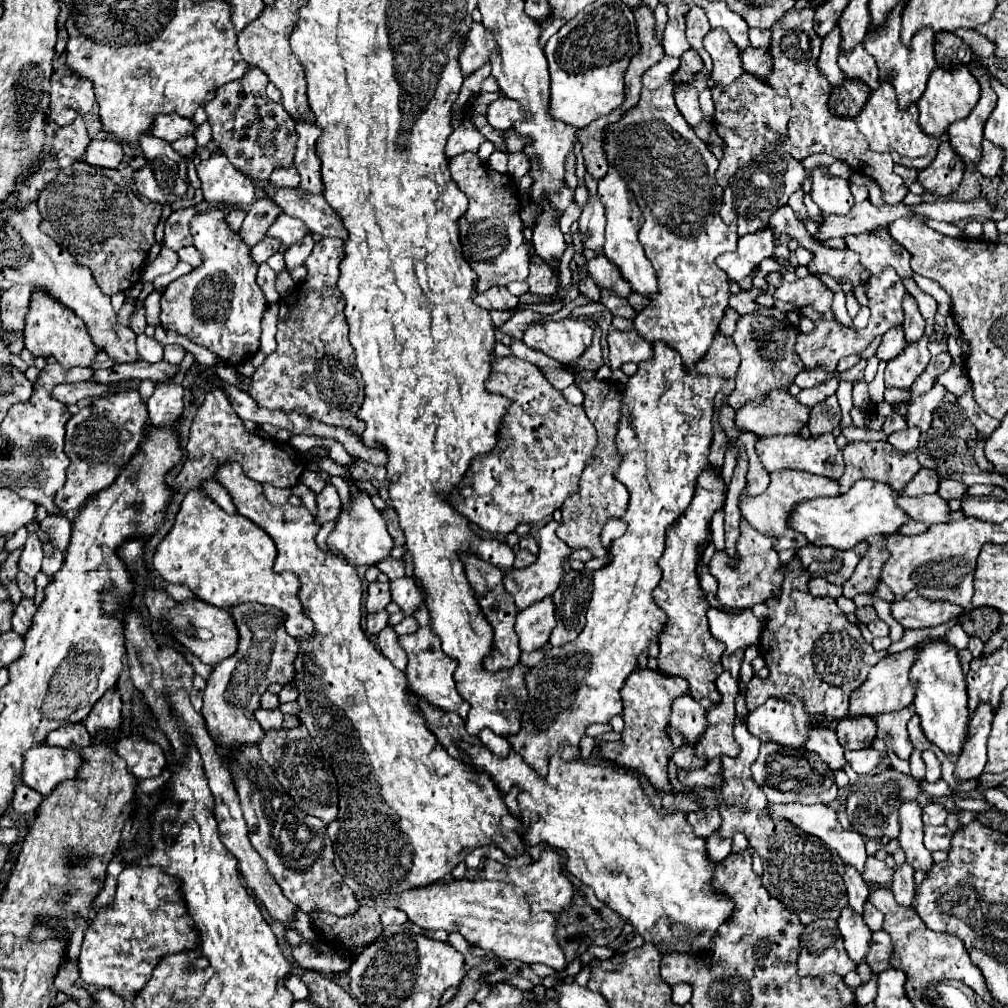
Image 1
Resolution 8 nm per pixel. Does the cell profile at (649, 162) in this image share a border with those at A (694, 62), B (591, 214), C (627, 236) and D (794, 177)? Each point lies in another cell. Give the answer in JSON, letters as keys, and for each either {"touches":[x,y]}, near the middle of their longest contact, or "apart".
{"A":{"touches":[675,71]},"B":"apart","C":{"touches":[640,227]},"D":{"touches":[721,200]}}

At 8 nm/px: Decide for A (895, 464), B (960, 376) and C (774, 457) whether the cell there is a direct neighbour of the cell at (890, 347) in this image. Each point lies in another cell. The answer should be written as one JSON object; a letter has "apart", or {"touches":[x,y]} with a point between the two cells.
{"A":"apart","B":"apart","C":"apart"}

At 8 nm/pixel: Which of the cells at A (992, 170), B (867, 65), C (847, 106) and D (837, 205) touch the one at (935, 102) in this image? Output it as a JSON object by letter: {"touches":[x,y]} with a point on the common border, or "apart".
{"A":"apart","B":"apart","C":"apart","D":"apart"}

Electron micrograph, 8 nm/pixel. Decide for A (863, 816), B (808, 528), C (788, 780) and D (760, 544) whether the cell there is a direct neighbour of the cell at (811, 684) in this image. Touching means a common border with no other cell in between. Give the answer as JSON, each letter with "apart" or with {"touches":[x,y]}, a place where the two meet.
{"A":"apart","B":"apart","C":"apart","D":{"touches":[781,585]}}

